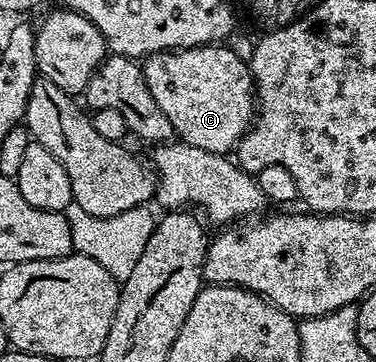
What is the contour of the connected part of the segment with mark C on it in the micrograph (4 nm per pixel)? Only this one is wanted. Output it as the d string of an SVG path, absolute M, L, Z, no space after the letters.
M193 45L181 51L151 53L145 58L142 73L156 99L156 107L168 115L175 134L183 142L226 155L252 124L256 113L256 90L244 57L222 48L226 47Z

